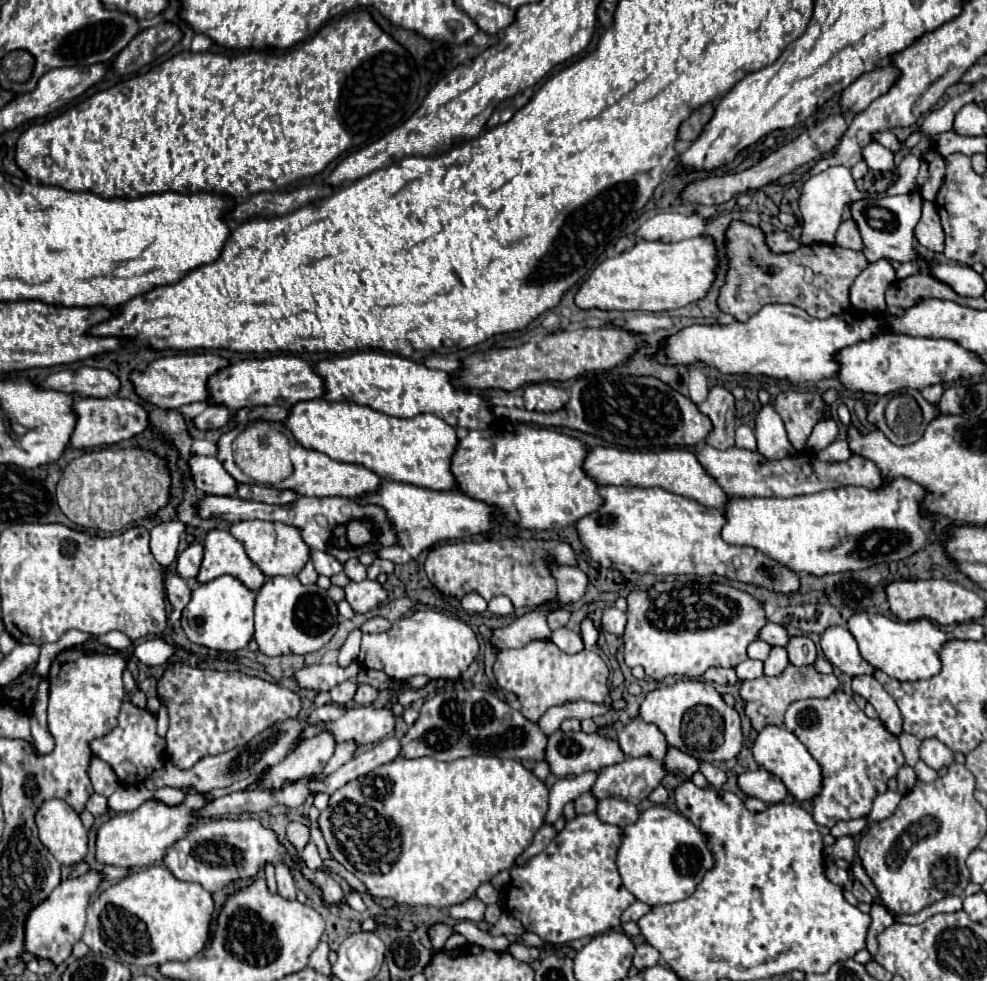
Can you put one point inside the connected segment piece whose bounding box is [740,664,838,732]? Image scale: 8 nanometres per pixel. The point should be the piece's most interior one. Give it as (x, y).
(765, 699)

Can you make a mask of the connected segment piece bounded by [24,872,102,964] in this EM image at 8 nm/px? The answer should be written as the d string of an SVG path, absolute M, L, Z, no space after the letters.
M86 872L80 878L62 882L58 888L50 892L48 900L36 904L36 908L28 912L28 920L24 922L24 948L32 952L36 958L48 958L54 964L62 964L70 956L72 946L82 938L86 926L86 906L92 892L98 888L100 880L100 872Z

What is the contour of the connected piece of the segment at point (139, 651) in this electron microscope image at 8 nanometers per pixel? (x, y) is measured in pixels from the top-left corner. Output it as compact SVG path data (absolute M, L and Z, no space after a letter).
M146 640L134 646L134 656L146 664L146 666L158 666L158 664L166 664L168 658L174 654L174 648L170 644L166 644L164 640Z

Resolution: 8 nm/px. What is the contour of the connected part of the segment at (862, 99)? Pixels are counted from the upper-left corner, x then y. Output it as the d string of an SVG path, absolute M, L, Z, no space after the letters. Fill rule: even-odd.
M886 64L882 68L876 68L864 76L860 76L854 84L850 84L842 96L840 104L848 108L850 112L862 112L866 110L876 98L884 96L900 78L900 70L894 64Z

